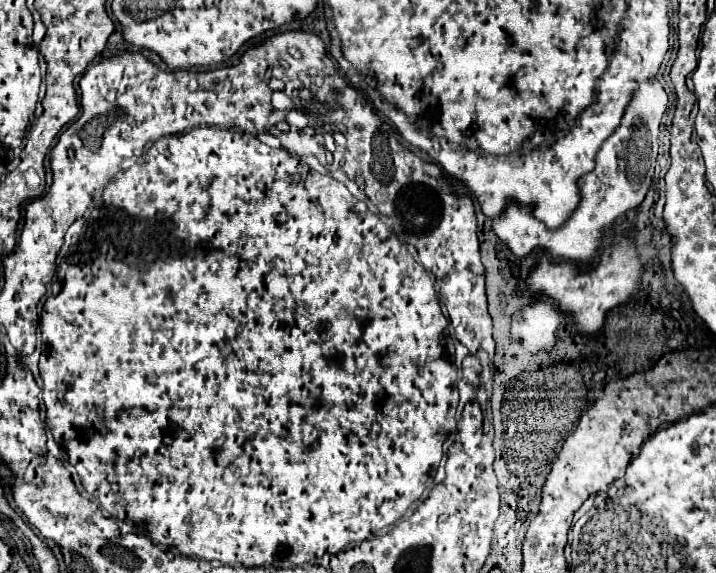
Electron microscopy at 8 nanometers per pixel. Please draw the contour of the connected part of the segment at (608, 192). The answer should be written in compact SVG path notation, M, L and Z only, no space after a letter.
M657 79L641 81L625 109L619 127L615 129L615 133L611 133L611 137L607 137L607 141L595 155L595 169L579 179L581 201L571 217L559 229L549 229L543 221L533 217L531 207L511 203L499 217L493 219L493 231L497 233L497 237L505 241L517 257L523 257L533 249L545 249L553 257L569 261L589 261L599 247L601 231L625 211L637 207L651 187L659 153L659 125L665 107L667 93L661 83Z

